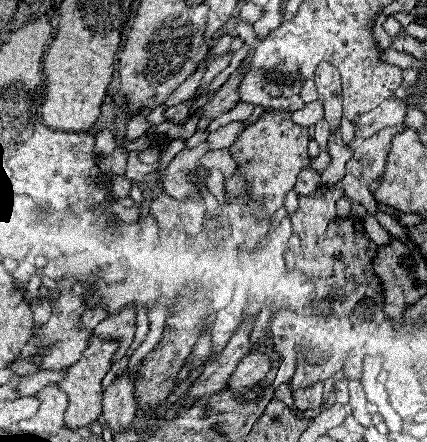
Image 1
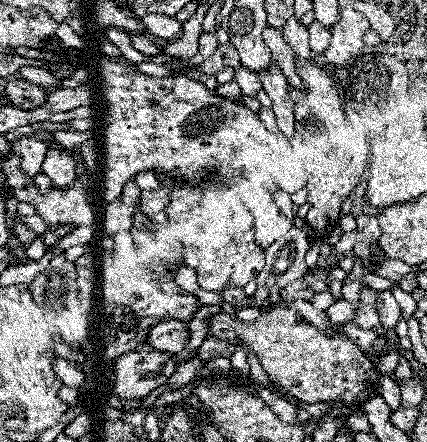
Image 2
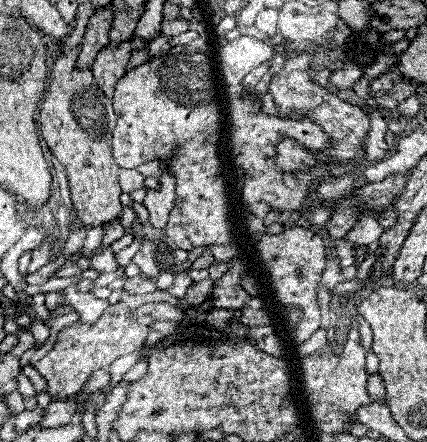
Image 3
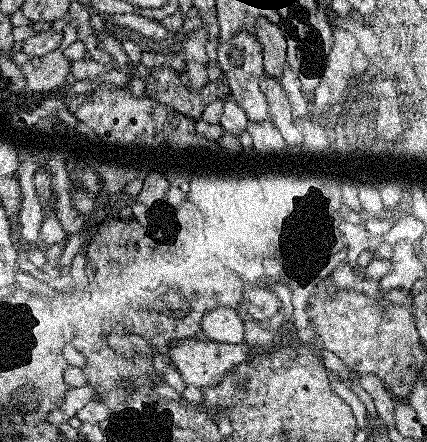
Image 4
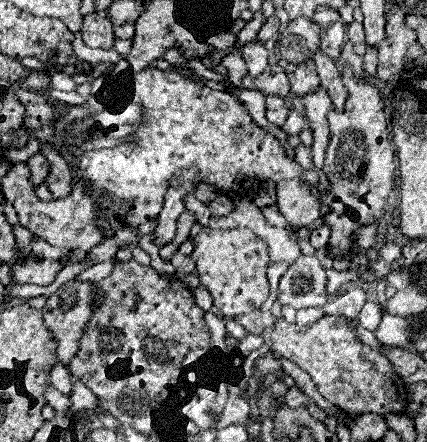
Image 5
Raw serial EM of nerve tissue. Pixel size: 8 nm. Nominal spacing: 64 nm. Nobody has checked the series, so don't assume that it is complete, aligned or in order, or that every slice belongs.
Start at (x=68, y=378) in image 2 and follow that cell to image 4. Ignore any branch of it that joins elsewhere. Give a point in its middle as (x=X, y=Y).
(x=73, y=356)

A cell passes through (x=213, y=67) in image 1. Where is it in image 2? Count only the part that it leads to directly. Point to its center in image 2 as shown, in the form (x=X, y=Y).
(x=268, y=117)

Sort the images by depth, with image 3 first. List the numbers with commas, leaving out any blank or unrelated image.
3, 4, 2, 5, 1

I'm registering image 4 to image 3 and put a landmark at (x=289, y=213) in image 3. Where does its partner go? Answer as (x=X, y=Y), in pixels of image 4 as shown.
(x=113, y=195)

